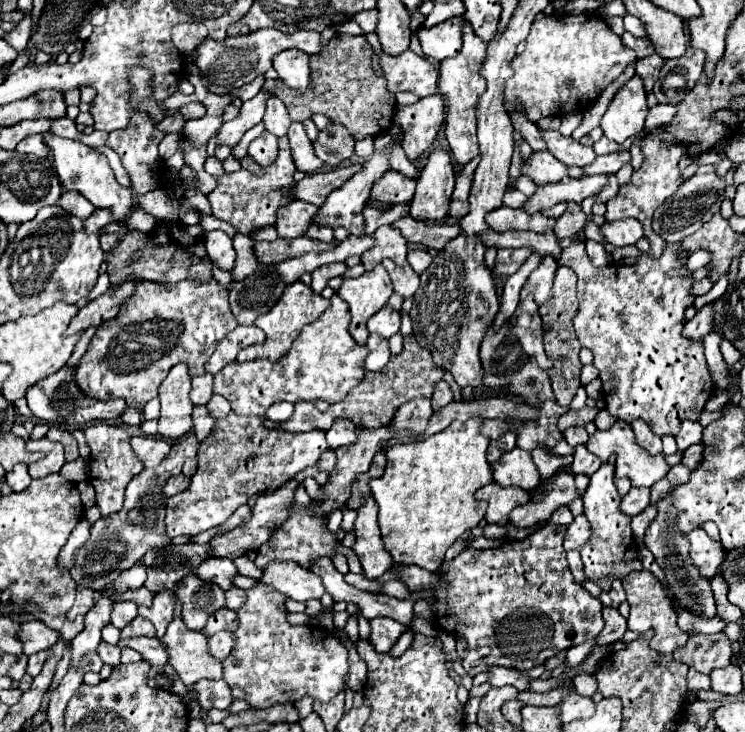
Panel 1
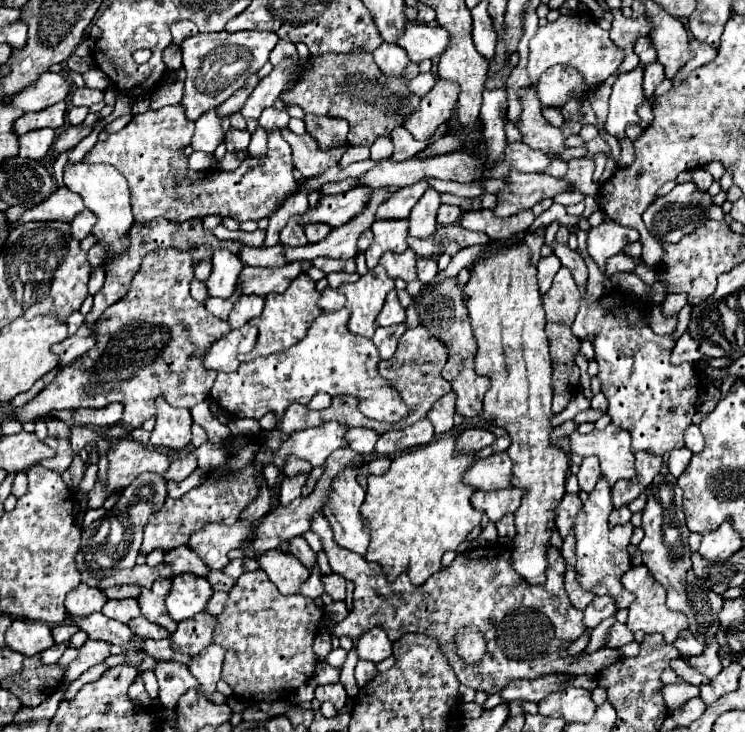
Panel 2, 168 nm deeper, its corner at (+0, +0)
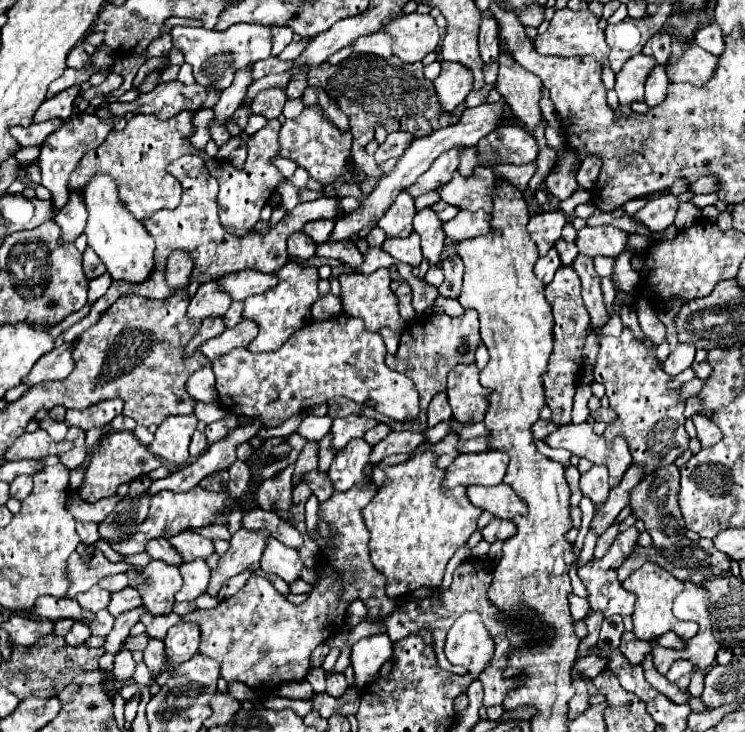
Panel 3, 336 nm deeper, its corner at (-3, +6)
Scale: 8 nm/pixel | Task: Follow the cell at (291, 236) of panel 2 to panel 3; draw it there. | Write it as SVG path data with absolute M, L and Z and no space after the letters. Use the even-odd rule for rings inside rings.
M294 232L294 236L288 238L288 254L292 256L300 256L308 260L314 256L314 250L316 250L316 244L308 236L304 236L304 232Z

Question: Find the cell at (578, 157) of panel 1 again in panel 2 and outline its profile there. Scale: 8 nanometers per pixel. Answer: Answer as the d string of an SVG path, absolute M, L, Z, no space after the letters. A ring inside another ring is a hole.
M531 86L521 88L519 98L521 98L521 116L517 128L521 132L521 140L527 146L535 150L559 154L561 150L565 150L563 140L569 134L577 134L581 130L581 124L575 122L565 122L561 128L553 128L541 114L541 102L535 88Z

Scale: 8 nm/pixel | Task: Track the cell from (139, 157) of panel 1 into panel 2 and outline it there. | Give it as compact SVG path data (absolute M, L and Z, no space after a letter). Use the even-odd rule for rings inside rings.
M181 104L175 106L165 106L161 110L149 110L145 114L133 116L133 120L119 130L117 134L109 134L105 142L97 142L83 158L83 162L95 164L111 164L115 166L129 182L131 190L131 208L133 208L133 218L147 222L153 218L167 218L171 222L185 222L189 218L203 218L209 214L219 214L219 216L229 216L235 218L237 222L245 220L261 220L269 218L277 208L277 198L293 192L297 188L297 182L293 178L293 162L291 162L291 146L281 138L279 130L269 130L267 132L267 154L253 158L249 156L237 170L225 172L225 170L203 170L203 172L193 172L187 166L187 156L181 154L185 146L189 146L189 140L193 136L195 124L185 118L185 110Z

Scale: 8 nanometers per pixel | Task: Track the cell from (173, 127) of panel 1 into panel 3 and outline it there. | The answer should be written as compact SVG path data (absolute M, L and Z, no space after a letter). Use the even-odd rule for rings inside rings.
M234 24L224 32L176 26L170 30L170 36L174 46L180 48L180 52L184 54L186 62L192 64L196 82L204 88L212 86L216 92L228 88L238 70L272 56L272 30L260 24Z

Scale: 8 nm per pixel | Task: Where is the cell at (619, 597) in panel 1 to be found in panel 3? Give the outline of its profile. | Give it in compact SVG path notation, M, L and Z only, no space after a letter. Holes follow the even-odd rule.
M590 612L584 622L588 626L588 636L580 642L580 648L578 648L578 656L586 656L588 648L594 646L598 642L598 632L600 632L600 624L602 624L604 616L600 616L600 612Z

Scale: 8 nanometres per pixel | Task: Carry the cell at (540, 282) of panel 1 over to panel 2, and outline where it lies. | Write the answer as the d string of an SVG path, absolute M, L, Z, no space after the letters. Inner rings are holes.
M555 254L539 260L539 264L537 264L537 270L539 270L537 280L539 280L539 292L541 294L545 294L549 290L549 286L553 282L553 276L557 274L559 268L561 268L561 262L559 262L559 258Z

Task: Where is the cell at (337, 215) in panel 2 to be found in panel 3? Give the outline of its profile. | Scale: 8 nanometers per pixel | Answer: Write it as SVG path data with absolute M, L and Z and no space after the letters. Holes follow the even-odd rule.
M196 154L194 156L182 156L182 158L174 160L172 166L168 166L168 172L174 174L182 182L184 196L182 196L182 204L176 210L156 212L156 216L158 216L160 222L152 222L154 220L152 216L148 220L144 220L144 228L146 230L150 228L148 234L156 242L154 270L152 270L152 274L148 276L148 280L144 280L140 284L132 284L132 282L124 282L124 280L114 280L112 286L110 286L110 290L92 304L90 314L64 332L64 340L66 342L74 342L84 330L88 330L92 324L96 324L96 320L100 320L100 316L108 310L108 306L114 304L114 300L118 296L124 296L124 294L126 296L134 294L134 296L144 296L144 298L166 298L166 296L170 296L172 290L164 282L164 264L166 264L168 254L174 248L188 248L190 250L190 256L194 260L192 278L196 278L198 282L206 282L206 280L212 280L216 276L224 276L224 274L238 272L238 270L244 270L244 268L254 268L254 270L260 270L260 272L278 272L288 262L286 238L292 232L302 230L302 226L306 222L320 220L320 218L336 218L336 210L340 208L340 198L322 196L318 200L298 204L276 226L264 224L258 230L252 230L252 232L248 232L244 236L232 236L232 234L228 234L222 228L222 224L218 220L218 184L216 184L216 178L212 178L208 174L208 170L204 166L204 160L200 156L196 156Z

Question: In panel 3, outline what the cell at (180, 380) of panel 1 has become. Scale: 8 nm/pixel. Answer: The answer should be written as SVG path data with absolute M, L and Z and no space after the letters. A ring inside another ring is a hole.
M168 416L156 430L150 450L166 462L184 464L188 460L188 444L192 432L196 430L198 418L188 416Z

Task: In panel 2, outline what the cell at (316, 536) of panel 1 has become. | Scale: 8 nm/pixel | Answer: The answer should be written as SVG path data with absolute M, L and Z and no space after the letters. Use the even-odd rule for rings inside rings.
M297 474L297 476L293 476L293 478L287 478L287 476L285 476L283 482L281 482L281 486L279 486L279 502L281 502L283 506L287 506L293 498L301 496L305 480L307 480L305 474Z

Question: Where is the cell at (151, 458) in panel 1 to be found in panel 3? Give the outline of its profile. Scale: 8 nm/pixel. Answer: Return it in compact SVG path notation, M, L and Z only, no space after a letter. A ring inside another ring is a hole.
M110 432L106 438L100 440L98 448L90 456L90 464L86 468L86 476L82 486L78 488L78 494L86 502L96 502L100 498L112 496L116 492L116 486L132 482L144 474L150 474L160 466L160 458L150 452L148 446L144 446L132 432Z

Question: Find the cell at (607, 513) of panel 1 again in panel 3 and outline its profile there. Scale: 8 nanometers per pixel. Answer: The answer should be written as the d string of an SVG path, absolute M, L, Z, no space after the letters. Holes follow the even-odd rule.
M630 526L628 530L624 530L624 532L618 534L618 538L614 540L614 544L610 546L610 550L606 552L604 558L592 558L588 564L584 564L584 566L578 568L578 576L584 582L586 590L588 590L588 602L592 606L592 610L600 610L600 612L604 612L604 616L614 616L614 614L632 616L636 596L630 594L630 592L626 592L620 586L616 570L626 560L626 556L632 552L632 548L636 546L636 538L638 538L638 530L634 526Z

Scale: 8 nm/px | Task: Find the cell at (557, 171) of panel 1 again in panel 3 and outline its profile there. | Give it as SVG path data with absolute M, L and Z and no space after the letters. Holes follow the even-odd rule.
M498 126L484 136L476 146L464 148L460 154L458 170L462 176L470 176L476 166L494 164L530 164L538 156L538 144L534 136L520 126Z

